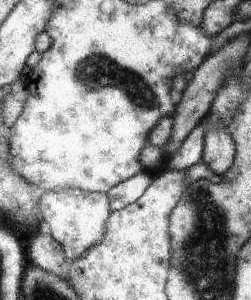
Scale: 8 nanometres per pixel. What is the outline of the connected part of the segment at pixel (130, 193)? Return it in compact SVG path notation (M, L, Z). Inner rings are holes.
M142 169L134 176L123 180L121 183L114 185L108 192L108 204L111 211L119 211L134 201L137 201L149 184L152 182L153 174Z

